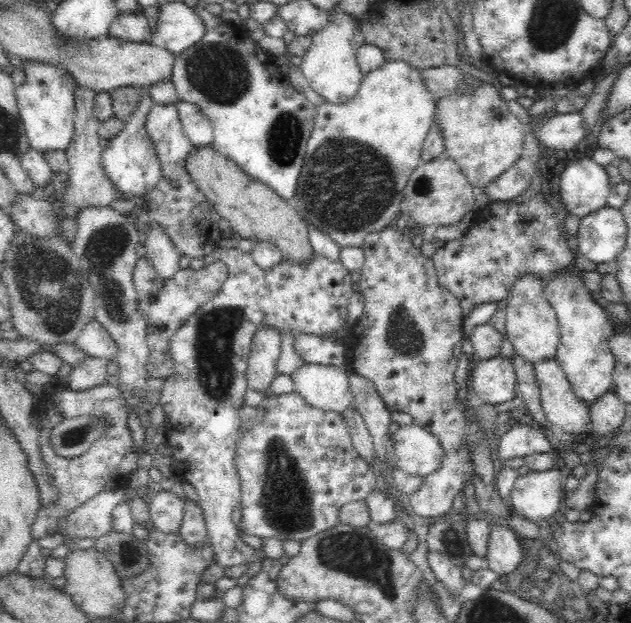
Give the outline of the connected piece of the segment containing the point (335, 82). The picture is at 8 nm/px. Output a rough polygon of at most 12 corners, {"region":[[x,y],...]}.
{"region":[[328,13],[301,71],[330,104],[344,104],[365,74],[355,17]]}

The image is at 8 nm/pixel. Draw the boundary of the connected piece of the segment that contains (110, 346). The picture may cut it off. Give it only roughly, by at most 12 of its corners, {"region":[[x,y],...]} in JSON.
{"region":[[96,320],[74,343],[90,357],[114,361],[116,342]]}

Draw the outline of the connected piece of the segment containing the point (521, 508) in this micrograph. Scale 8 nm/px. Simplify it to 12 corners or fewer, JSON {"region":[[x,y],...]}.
{"region":[[558,467],[518,477],[510,508],[552,520],[566,493]]}

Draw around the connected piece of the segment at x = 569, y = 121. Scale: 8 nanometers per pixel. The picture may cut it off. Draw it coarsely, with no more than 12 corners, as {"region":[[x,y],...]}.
{"region":[[580,110],[553,116],[534,133],[548,148],[570,150],[584,138]]}

